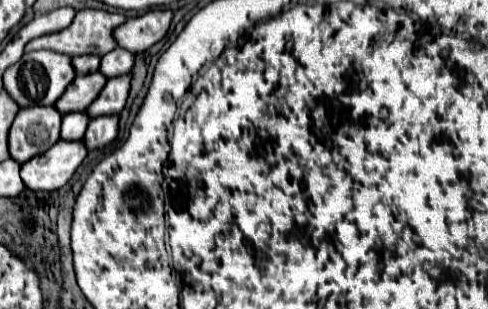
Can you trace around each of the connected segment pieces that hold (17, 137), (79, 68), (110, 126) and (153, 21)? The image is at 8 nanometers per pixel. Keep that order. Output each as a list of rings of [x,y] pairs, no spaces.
[[[54,106],[20,108],[10,128],[10,154],[20,164],[46,152],[60,140],[62,114]]]
[[[86,54],[86,56],[74,56],[74,68],[78,74],[88,74],[88,72],[98,72],[100,68],[100,56],[96,54]]]
[[[98,116],[92,118],[84,134],[84,144],[88,150],[102,148],[118,136],[118,116]]]
[[[150,10],[144,16],[130,18],[122,28],[116,32],[118,46],[130,52],[144,52],[158,40],[162,40],[170,28],[172,10]]]

